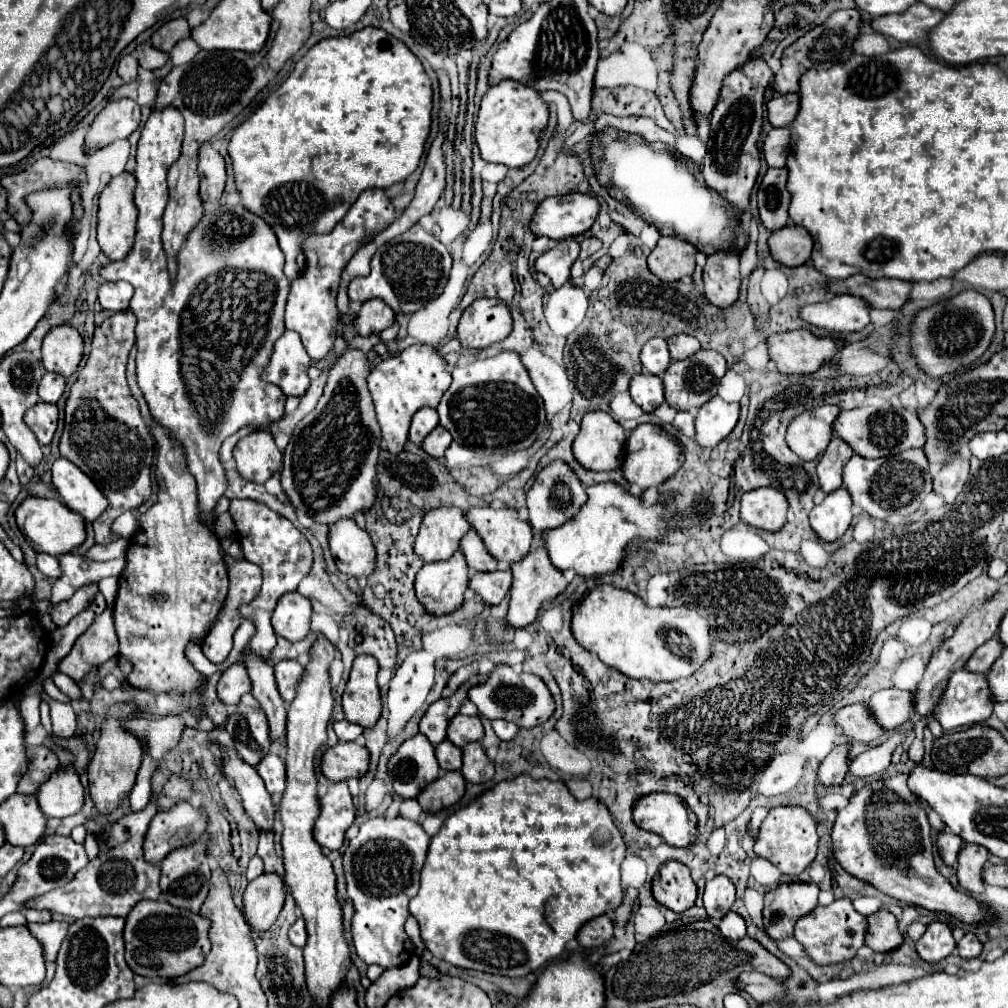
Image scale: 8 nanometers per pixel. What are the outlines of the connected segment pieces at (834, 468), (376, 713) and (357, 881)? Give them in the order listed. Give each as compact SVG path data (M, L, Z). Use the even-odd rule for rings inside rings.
M834 437L830 441L828 449L822 455L822 461L818 461L818 479L820 479L820 487L826 493L842 485L842 469L852 455L854 455L854 449L840 437Z
M368 655L356 657L342 697L346 719L362 727L374 727L382 713L376 673L378 665L374 657Z
M402 817L396 819L370 819L360 825L360 831L356 839L352 839L342 855L344 863L344 875L346 875L346 891L354 905L352 915L352 941L356 947L358 957L366 965L380 965L384 969L388 967L400 967L410 961L414 955L414 945L410 937L404 933L404 921L408 917L408 901L418 893L418 881L420 881L420 869L426 859L430 837L424 833L424 829L416 821L408 821Z

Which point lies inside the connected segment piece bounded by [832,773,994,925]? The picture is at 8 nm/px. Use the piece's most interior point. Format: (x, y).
(882, 837)

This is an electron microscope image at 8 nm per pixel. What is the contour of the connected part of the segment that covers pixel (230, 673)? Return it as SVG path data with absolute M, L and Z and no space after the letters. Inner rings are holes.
M240 661L230 665L218 681L218 697L226 705L236 705L240 701L240 697L244 693L248 693L250 689L252 689L252 685L250 685L248 671Z

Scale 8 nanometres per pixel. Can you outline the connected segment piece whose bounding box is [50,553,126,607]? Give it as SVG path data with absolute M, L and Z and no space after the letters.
M66 553L60 557L60 565L62 565L62 579L58 579L52 585L52 597L50 597L50 607L56 607L62 601L68 601L74 591L82 585L88 583L96 583L104 577L118 577L124 571L126 559L112 559L112 561L104 561L104 563L96 563L90 561L78 553Z

